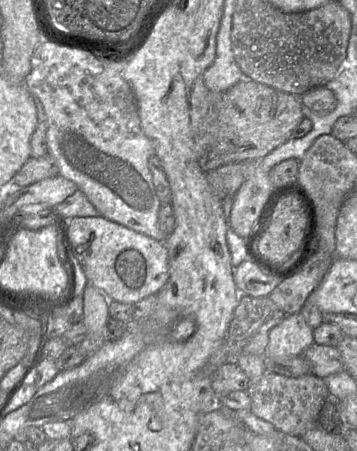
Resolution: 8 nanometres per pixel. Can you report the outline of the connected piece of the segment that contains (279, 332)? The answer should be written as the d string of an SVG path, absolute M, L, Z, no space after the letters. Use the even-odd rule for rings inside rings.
M292 313L269 332L265 358L295 357L314 343L313 329L306 323L303 316Z

